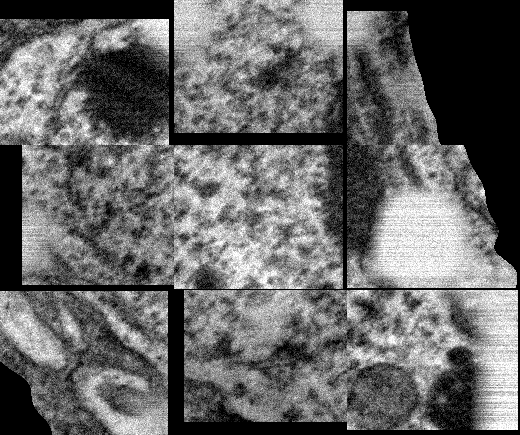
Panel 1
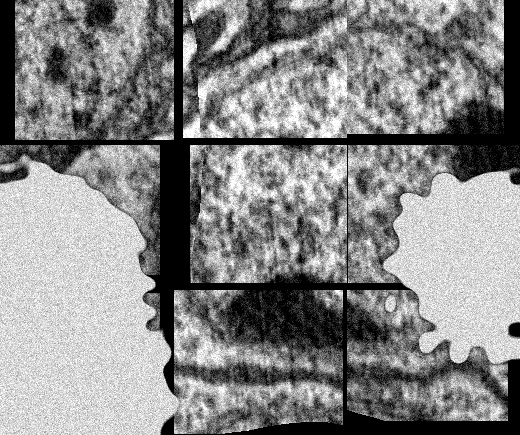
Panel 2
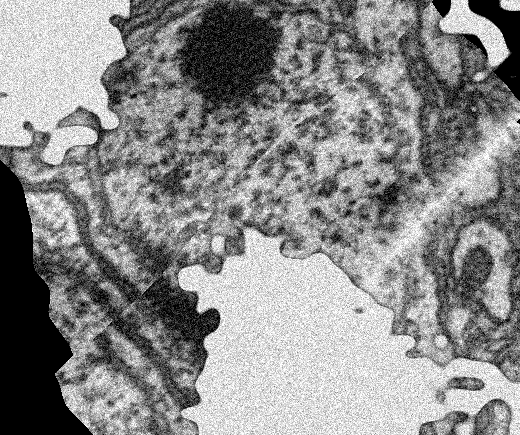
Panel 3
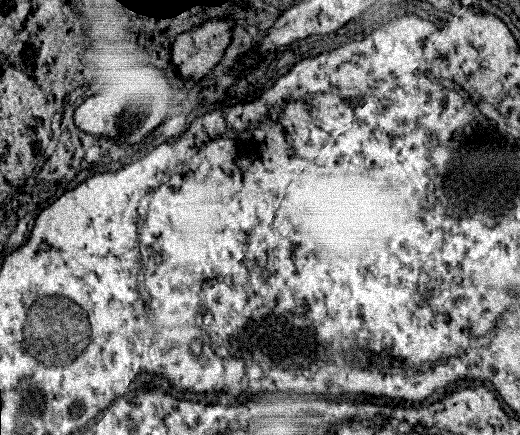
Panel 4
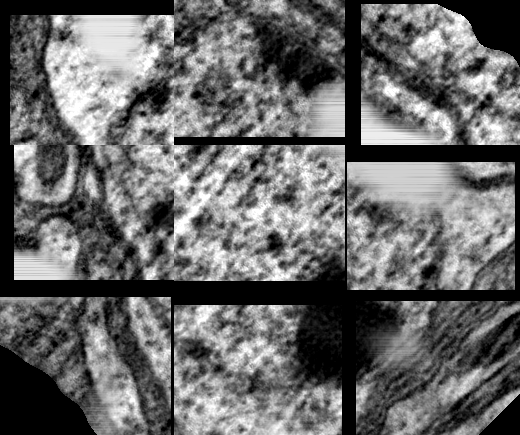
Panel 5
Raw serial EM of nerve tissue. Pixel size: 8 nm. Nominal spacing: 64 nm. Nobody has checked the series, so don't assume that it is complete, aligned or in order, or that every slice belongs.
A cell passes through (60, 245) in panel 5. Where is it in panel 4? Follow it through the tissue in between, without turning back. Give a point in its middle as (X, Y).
(197, 52)

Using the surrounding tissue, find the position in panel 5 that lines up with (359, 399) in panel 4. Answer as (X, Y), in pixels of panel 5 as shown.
(407, 75)

